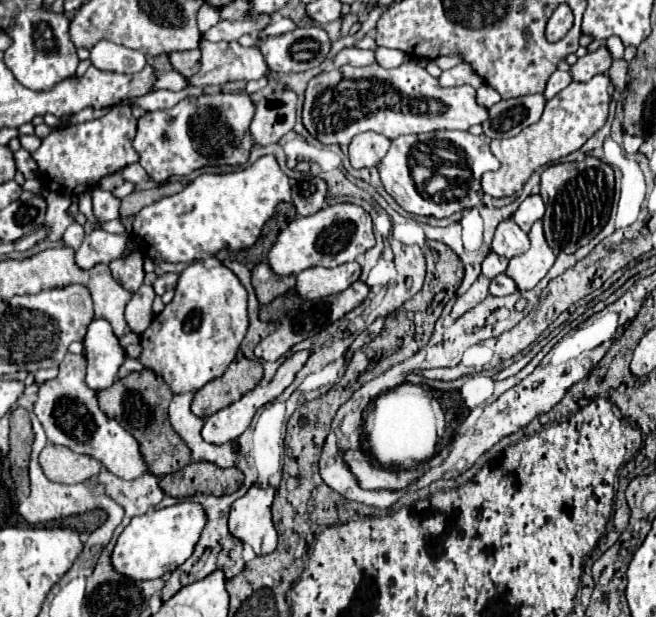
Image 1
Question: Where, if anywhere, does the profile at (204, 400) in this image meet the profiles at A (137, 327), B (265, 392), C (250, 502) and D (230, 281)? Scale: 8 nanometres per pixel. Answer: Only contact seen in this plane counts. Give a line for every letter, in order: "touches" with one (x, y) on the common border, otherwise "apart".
A: apart
B: touches (233, 402)
C: apart
D: touches (217, 377)

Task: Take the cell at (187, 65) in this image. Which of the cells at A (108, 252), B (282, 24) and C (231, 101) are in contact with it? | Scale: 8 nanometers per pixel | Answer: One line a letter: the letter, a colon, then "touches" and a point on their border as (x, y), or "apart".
A: apart
B: apart
C: apart

